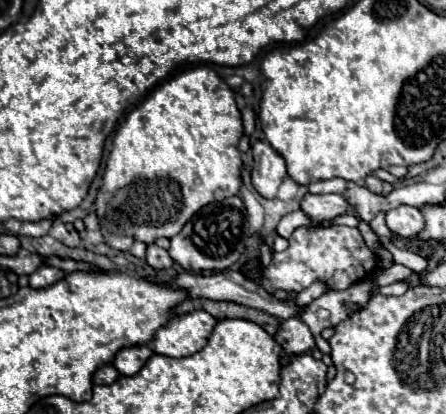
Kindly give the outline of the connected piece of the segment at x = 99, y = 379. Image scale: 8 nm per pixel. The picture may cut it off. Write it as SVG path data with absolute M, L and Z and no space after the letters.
M103 365L93 373L93 383L95 385L111 385L119 377L119 371L113 365Z

